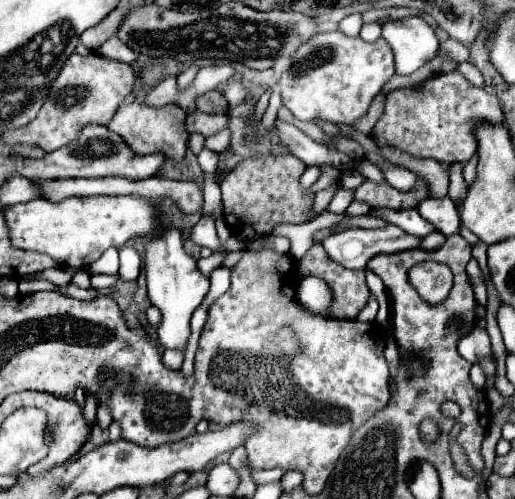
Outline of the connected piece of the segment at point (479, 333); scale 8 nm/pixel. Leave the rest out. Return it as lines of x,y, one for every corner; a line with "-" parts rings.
474,328
468,336
462,338
462,342
458,342
458,352
462,354
462,358
466,358
468,362
478,362
480,358
494,358
494,350
490,344
490,336
486,334
484,328

